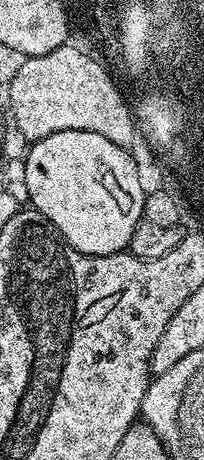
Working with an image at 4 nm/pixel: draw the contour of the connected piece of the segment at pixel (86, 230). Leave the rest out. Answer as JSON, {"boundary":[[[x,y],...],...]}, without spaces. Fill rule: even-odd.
{"boundary":[[[64,130],[60,134],[48,134],[48,138],[33,141],[30,153],[25,153],[28,184],[28,204],[35,208],[53,226],[55,232],[71,244],[77,252],[89,256],[107,256],[113,252],[125,252],[130,247],[132,230],[143,219],[142,203],[147,192],[140,186],[140,174],[136,174],[136,162],[116,142],[88,130]]]}

